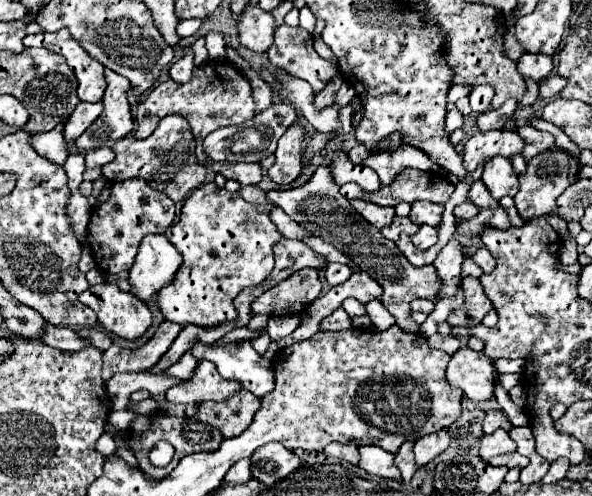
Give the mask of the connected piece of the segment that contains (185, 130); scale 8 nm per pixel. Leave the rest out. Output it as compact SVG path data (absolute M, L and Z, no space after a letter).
M177 114L165 116L149 138L135 140L133 136L125 136L115 142L111 150L115 152L115 160L103 166L103 176L109 182L143 178L151 188L165 192L173 202L181 202L205 180L205 168L195 158L195 140L191 128L187 126L187 120Z

